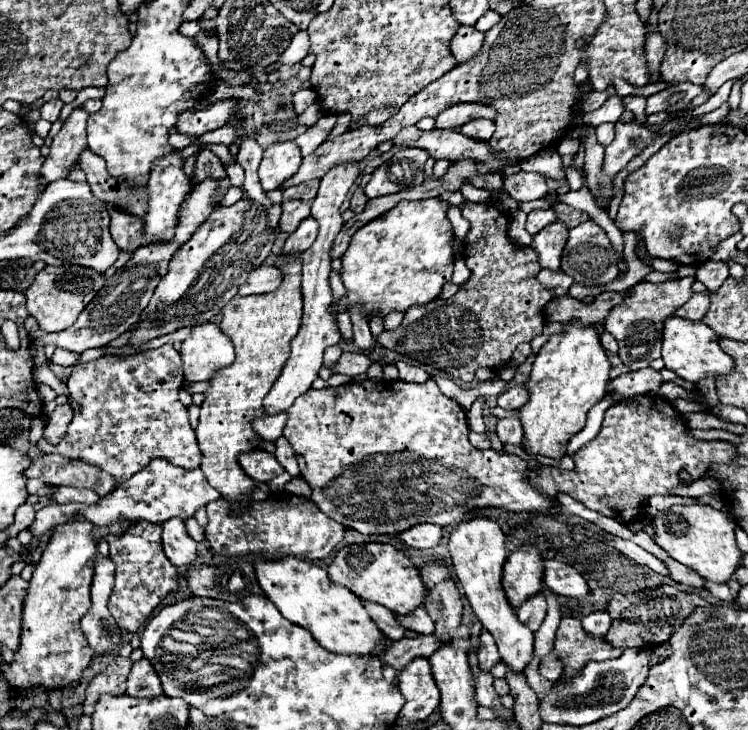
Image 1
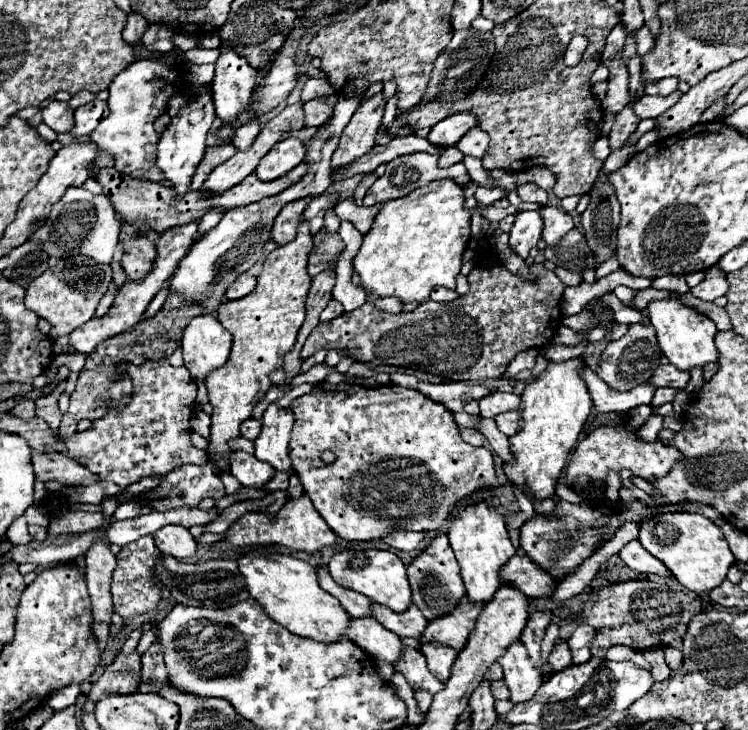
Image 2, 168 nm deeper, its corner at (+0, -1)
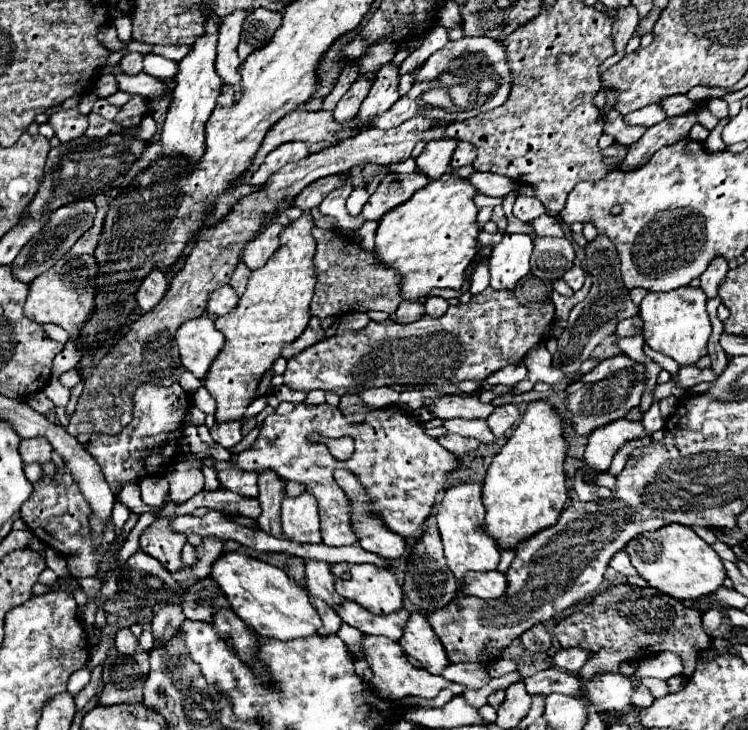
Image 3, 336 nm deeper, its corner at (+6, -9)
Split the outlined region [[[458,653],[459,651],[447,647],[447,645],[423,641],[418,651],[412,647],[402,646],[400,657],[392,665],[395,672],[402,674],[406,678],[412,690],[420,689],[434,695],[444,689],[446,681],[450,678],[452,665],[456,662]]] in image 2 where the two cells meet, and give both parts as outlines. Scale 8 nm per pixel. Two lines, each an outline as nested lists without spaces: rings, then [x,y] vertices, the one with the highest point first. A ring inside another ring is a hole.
[[[428,641],[421,642],[419,650],[426,658],[428,670],[439,681],[446,684],[459,651],[452,649],[452,647],[447,647],[447,645]]]
[[[402,646],[400,657],[392,665],[395,672],[406,678],[412,690],[420,689],[434,695],[445,687],[445,684],[428,670],[426,658],[420,650]]]

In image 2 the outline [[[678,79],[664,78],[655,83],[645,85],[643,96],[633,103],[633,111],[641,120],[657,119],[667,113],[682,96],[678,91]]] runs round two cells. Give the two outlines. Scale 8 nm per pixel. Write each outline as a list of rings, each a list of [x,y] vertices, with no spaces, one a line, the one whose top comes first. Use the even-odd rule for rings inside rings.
[[[675,77],[664,78],[655,83],[645,85],[645,95],[668,96],[678,91],[678,79]]]
[[[676,91],[668,96],[641,96],[633,103],[633,111],[641,120],[657,119],[660,115],[667,113],[668,109],[676,104],[682,96],[681,91]]]

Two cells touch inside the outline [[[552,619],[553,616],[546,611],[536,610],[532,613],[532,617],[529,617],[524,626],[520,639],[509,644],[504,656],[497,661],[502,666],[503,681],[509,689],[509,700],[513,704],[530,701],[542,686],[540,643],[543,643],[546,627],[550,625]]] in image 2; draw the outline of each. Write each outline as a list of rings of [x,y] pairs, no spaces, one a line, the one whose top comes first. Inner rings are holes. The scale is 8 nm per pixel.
[[[536,610],[527,620],[519,639],[524,643],[534,666],[539,670],[541,670],[540,643],[543,643],[546,627],[550,625],[552,619],[553,616],[550,613]]]
[[[519,640],[509,644],[500,663],[503,681],[509,689],[509,700],[513,704],[530,701],[542,686],[542,673],[534,666],[529,653]]]

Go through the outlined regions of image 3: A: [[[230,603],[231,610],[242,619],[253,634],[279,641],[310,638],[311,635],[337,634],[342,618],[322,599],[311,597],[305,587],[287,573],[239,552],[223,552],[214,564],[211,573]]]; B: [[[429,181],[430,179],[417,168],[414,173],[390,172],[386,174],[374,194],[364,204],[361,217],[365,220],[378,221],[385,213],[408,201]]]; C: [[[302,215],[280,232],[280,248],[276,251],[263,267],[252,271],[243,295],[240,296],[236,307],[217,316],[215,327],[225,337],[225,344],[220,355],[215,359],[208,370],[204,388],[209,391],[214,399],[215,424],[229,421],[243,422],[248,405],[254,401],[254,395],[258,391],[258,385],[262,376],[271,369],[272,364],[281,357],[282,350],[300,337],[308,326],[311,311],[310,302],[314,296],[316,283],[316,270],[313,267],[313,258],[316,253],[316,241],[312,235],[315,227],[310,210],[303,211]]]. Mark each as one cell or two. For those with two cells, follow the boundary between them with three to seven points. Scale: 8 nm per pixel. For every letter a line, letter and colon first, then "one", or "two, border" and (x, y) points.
A: two, border (310, 596), (309, 601), (322, 623), (317, 629), (318, 633)
B: one
C: one

